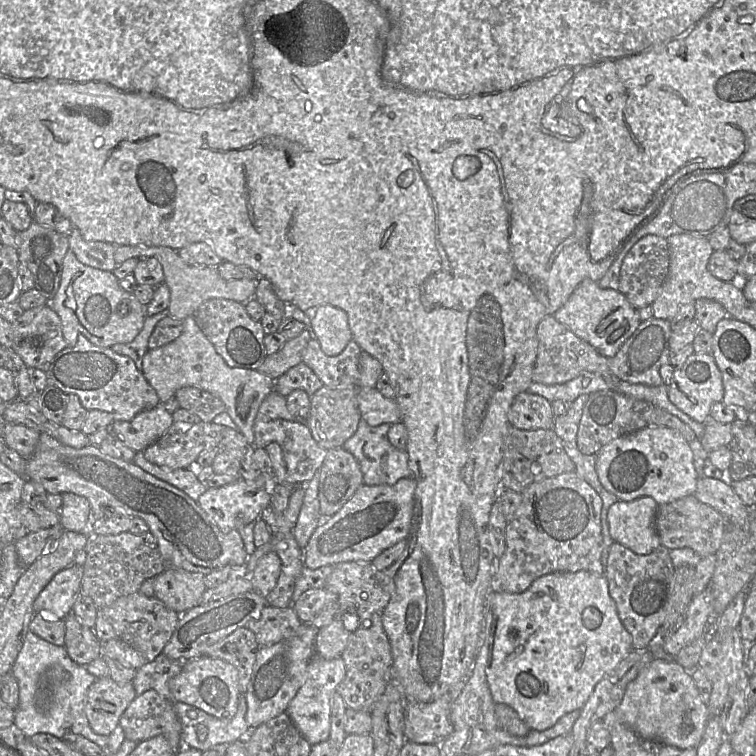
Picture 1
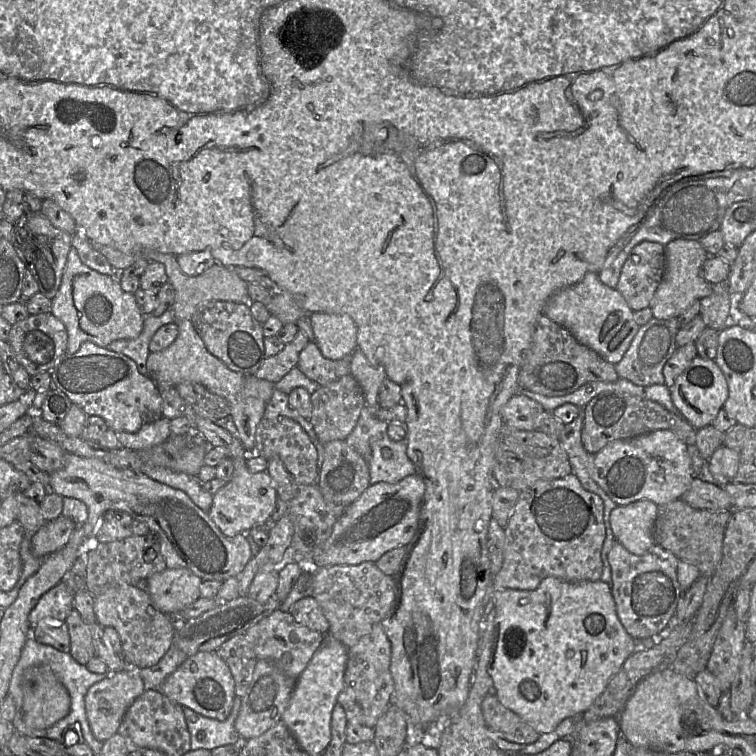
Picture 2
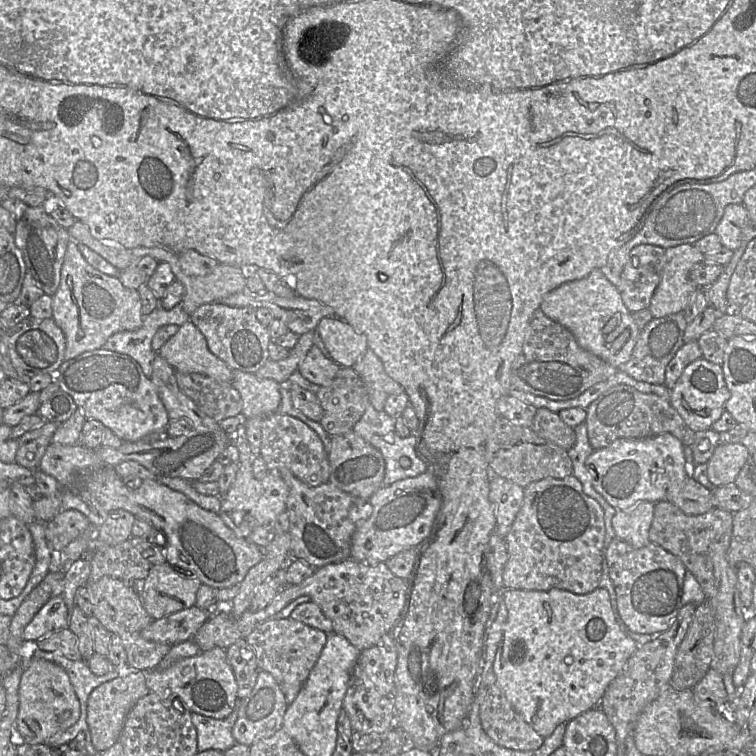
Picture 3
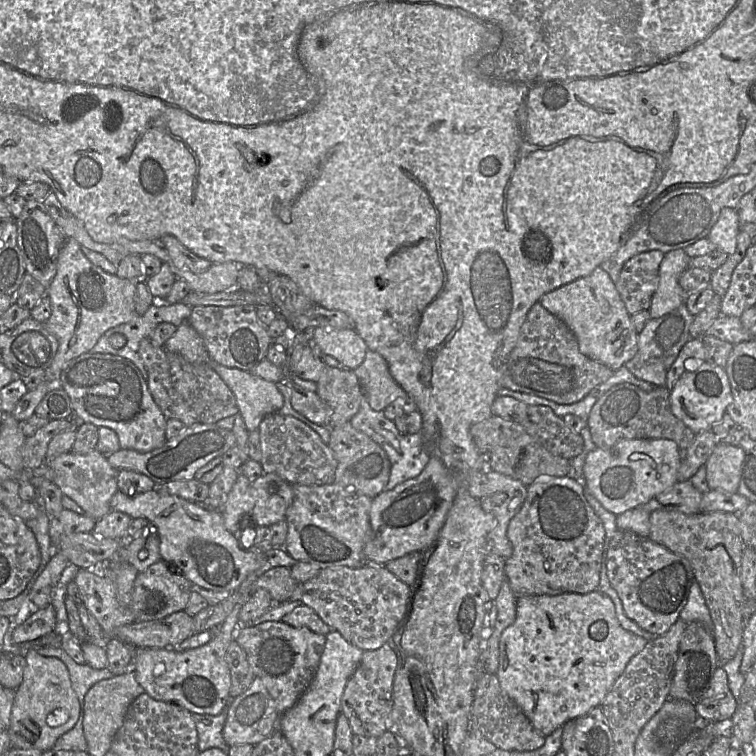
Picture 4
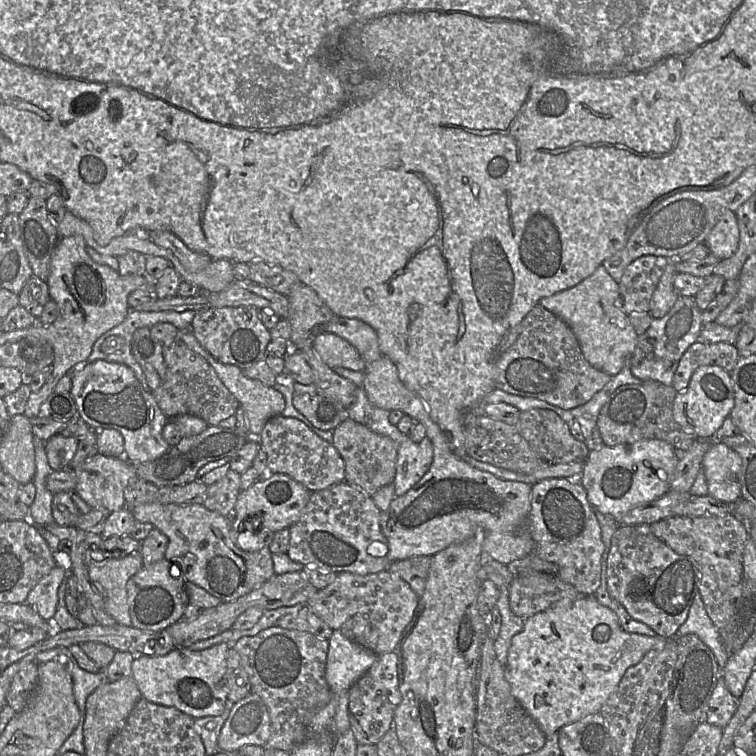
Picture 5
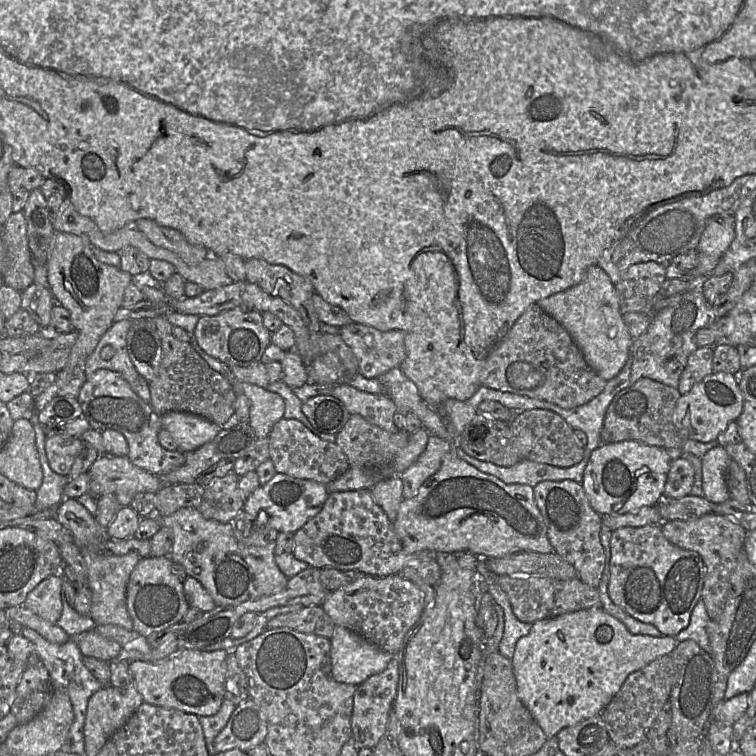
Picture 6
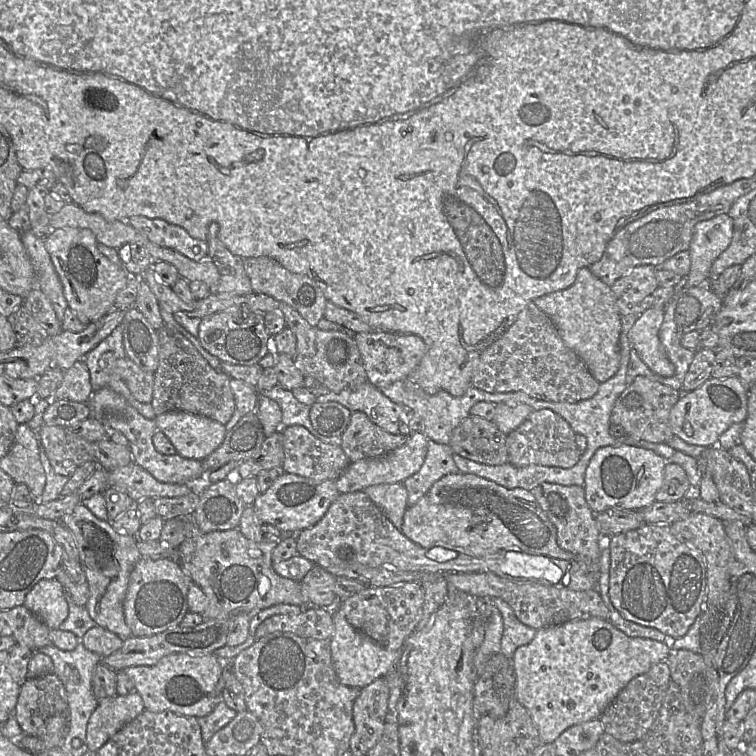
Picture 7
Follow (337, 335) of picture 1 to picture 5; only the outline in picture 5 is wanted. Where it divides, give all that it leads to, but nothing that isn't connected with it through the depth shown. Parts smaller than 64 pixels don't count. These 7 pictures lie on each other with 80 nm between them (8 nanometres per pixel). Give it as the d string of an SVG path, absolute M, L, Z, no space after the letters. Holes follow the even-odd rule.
M318 332L314 339L314 349L331 369L342 367L363 372L366 367L365 361L355 347L333 333Z

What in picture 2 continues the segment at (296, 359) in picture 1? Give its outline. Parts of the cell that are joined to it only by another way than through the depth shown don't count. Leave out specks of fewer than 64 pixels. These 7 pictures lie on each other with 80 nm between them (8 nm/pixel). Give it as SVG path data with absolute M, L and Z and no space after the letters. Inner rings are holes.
M298 331L293 341L285 344L278 354L266 357L254 376L272 383L279 382L290 370L297 366L299 355L310 342L304 331Z

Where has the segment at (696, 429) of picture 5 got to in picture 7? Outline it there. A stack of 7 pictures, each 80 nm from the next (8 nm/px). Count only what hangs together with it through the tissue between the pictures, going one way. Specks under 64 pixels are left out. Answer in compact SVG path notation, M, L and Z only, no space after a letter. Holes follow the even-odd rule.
M738 376L709 378L698 388L682 393L670 411L673 434L685 442L703 447L717 445L719 437L731 425L743 423L747 416L747 385Z

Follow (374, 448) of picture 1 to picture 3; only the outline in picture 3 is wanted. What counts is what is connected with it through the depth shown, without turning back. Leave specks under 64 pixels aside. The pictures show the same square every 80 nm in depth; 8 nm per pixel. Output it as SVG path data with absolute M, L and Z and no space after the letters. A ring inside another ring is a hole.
M368 404L361 418L354 424L352 431L382 453L385 460L384 486L391 485L401 479L416 477L426 471L425 463L415 453L416 437L413 431L410 431L410 434L405 438L400 437L395 432L395 418L389 416L383 410L378 411L372 405ZM402 457L410 459L411 463L409 467L401 467L399 460Z

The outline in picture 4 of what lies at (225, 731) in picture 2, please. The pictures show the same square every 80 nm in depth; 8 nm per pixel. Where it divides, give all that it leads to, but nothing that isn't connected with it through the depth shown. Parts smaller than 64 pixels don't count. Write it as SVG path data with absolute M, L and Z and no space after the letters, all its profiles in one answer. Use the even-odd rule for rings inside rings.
M228 697L225 708L218 716L192 713L191 716L198 734L199 753L210 748L217 748L224 752L228 751L229 746L223 739L222 731L233 700L234 698Z

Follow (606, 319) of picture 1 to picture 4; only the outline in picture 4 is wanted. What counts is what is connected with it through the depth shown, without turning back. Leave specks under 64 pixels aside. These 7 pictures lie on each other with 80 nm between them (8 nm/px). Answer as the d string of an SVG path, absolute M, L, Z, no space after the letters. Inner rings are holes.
M598 266L591 274L545 293L539 302L569 327L577 339L579 351L586 357L616 371L636 354L638 333L631 315L602 267Z

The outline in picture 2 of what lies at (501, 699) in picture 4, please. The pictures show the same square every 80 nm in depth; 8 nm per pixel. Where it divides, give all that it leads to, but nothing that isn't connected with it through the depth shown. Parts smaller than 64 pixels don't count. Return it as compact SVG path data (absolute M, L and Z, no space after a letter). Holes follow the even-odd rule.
M488 694L481 704L487 727L498 737L518 744L532 744L539 733L519 715L504 706L495 694Z

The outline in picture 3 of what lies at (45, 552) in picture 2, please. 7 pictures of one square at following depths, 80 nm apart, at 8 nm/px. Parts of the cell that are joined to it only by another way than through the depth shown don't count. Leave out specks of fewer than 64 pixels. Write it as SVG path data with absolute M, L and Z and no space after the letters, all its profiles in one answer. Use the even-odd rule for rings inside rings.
M61 510L45 523L45 538L52 554L60 552L91 526L91 519L79 511Z

